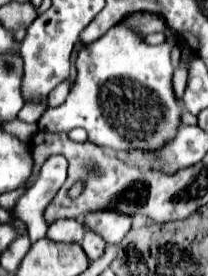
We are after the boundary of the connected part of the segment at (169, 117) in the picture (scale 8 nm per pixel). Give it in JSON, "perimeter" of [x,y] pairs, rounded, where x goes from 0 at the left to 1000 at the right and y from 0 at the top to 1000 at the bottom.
{"perimeter":[[[596,76],[558,98],[519,105],[471,149],[413,163],[365,214],[375,286],[356,315],[337,322],[327,359],[240,402],[231,417],[192,431],[183,467],[221,467],[240,482],[327,482],[356,460],[394,460],[423,482],[423,504],[462,525],[529,533],[558,547],[769,547],[827,489],[846,489],[846,460],[875,446],[875,366],[846,351],[827,315],[827,264],[837,236],[817,214],[817,156],[779,163],[712,163],[673,127],[644,112],[615,112],[596,98]]]}

